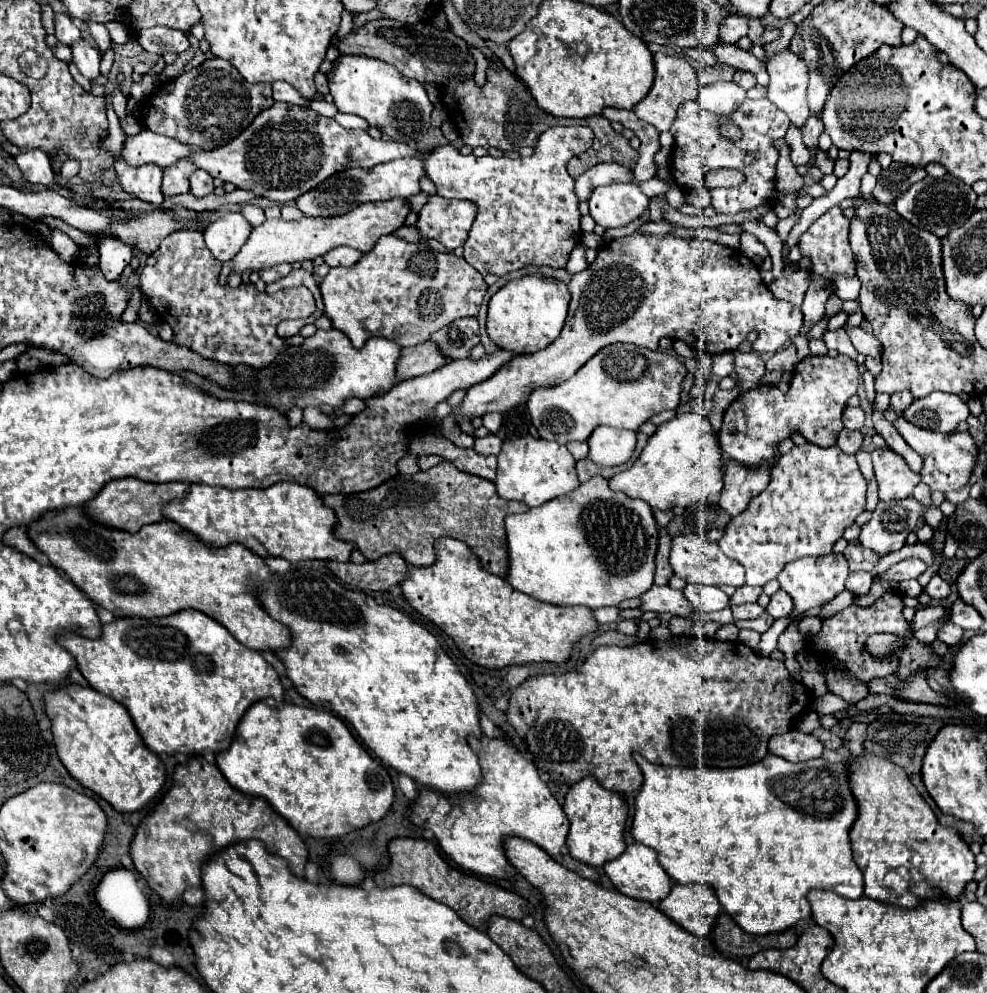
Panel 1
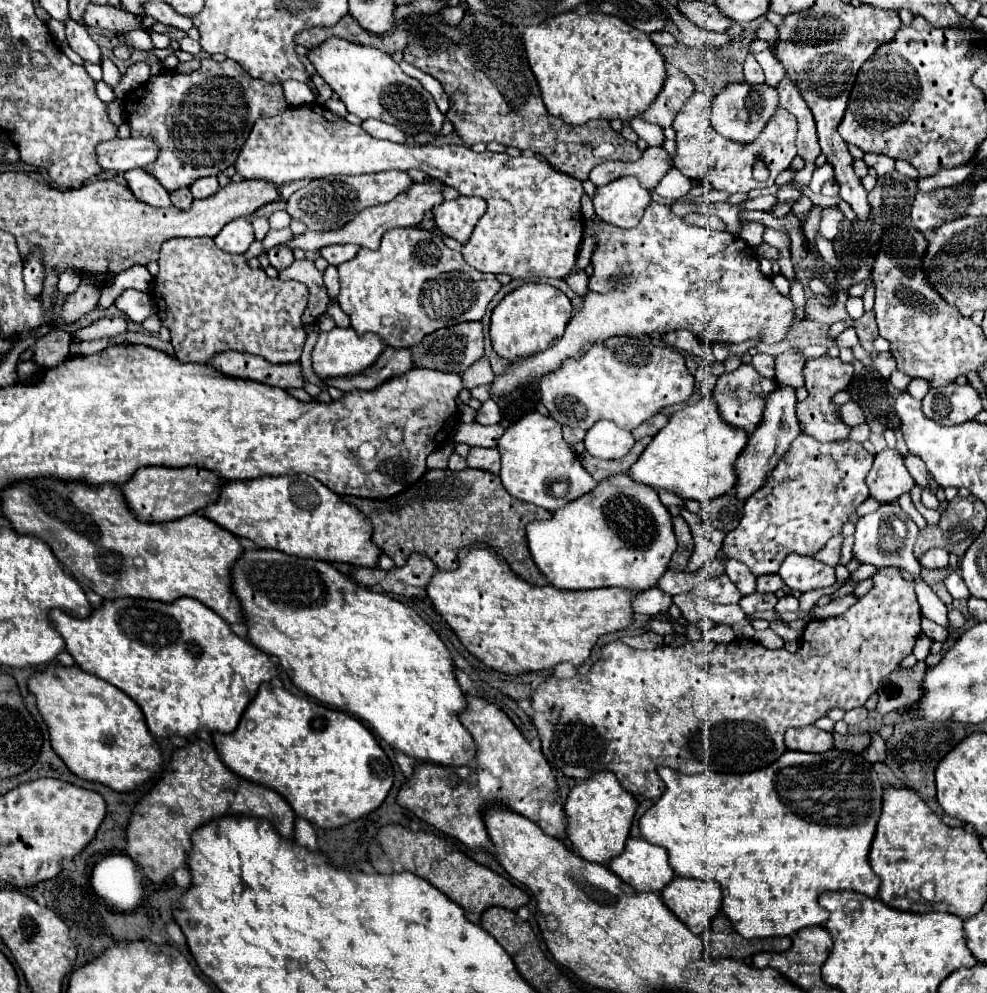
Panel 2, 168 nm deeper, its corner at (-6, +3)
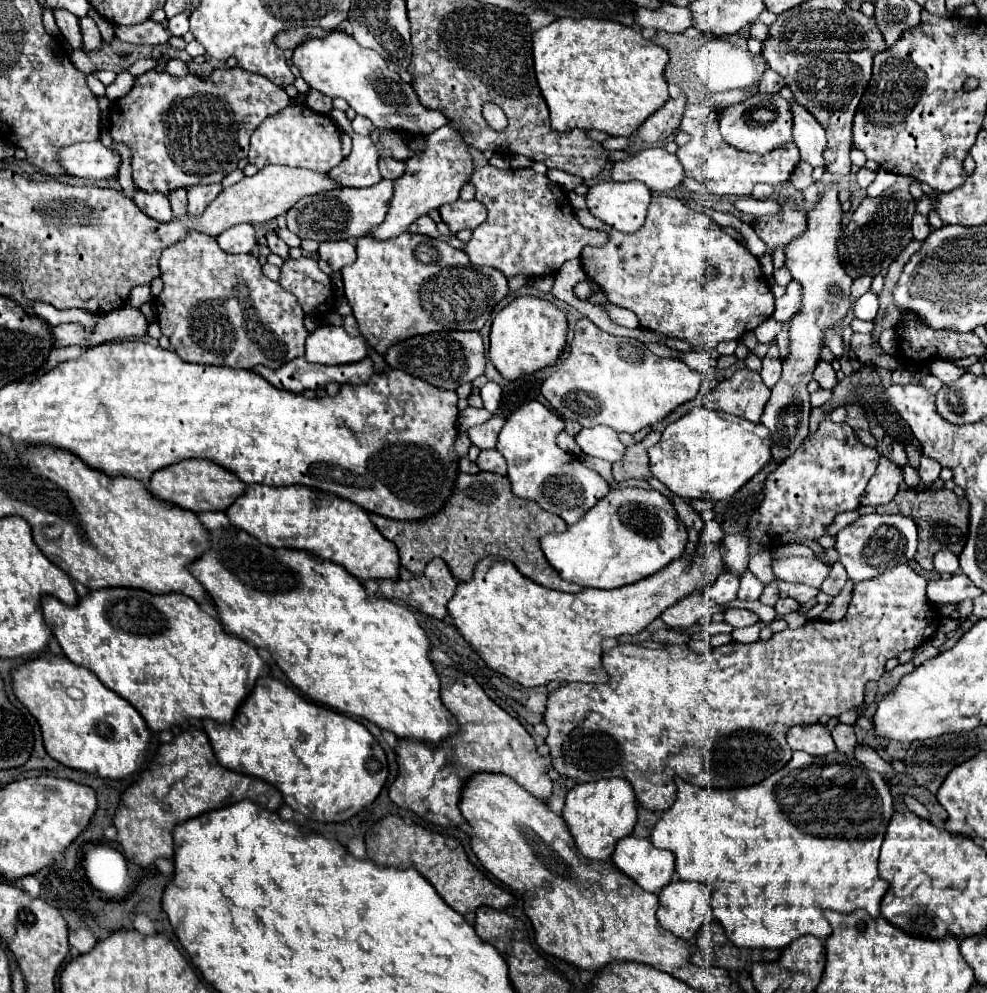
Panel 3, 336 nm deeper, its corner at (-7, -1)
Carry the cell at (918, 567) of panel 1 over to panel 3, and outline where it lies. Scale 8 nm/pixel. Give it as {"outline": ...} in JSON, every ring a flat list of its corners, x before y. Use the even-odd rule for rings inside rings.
{"outline":[[941,550,935,554,935,570,955,574,959,570,959,558,949,550]]}

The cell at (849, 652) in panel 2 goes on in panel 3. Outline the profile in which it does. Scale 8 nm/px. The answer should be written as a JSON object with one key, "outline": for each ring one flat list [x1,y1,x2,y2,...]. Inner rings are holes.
{"outline":[[899,564,891,570,885,570,881,576,873,578,873,580,865,580,861,584,853,586,853,598,849,604,849,610,845,614,843,620,839,622,823,622,823,620,809,620,805,626,797,628,797,630,783,630,783,632,775,632,767,642,765,640,757,640,751,644,739,644,739,642,729,642,723,644,719,648,713,648,713,652,709,654,695,654,689,650,687,644,683,646,667,646,667,648,641,648,635,644,619,644,615,648,611,648,609,652,603,654,603,666,609,674,609,682,607,684,565,684,561,686,557,692,549,694,547,700,547,712,545,712,545,724,549,728,549,736,547,736,547,744,551,748,551,758,553,758,553,766,559,774,573,778,577,782,593,782,593,780,601,780,601,778,625,778,631,782,637,802,651,810,651,812,665,812,667,808,673,806,675,802,675,774,679,778,683,778,689,784,697,784,701,788,743,788,743,786,753,786,759,784,761,780,765,780,767,776,775,774,777,770,781,770,789,760,791,760,791,748,785,742,785,734,791,726,795,724,815,724,819,722,819,718,823,714,827,716,839,716,847,710,853,710,857,706,863,704,863,690,865,684,873,678,879,680,885,672,885,662,889,658,899,656,903,650,913,650,917,646,921,646,925,640,929,640,937,628,939,628,939,620,941,616,937,616,937,610,933,608,933,604,929,602,927,594,925,594,925,586,927,580,923,576,919,576,911,566,907,564],[577,710,583,710,583,720,575,720,573,716,561,720,561,724,557,722,557,714,579,714]]}

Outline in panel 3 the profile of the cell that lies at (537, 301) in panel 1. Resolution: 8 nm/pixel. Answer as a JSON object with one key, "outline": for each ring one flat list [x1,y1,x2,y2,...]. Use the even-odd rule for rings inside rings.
{"outline":[[523,296,507,304,493,320,489,358,505,380,517,380,527,374,535,374,563,354,567,336,567,318,551,302,535,296]]}

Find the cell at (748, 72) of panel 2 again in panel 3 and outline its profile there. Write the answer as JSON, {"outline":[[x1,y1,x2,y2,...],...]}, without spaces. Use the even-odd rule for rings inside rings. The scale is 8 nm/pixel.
{"outline":[[767,70,765,76,761,78,759,92,761,94,777,94,781,88,783,88,783,80,773,70]]}

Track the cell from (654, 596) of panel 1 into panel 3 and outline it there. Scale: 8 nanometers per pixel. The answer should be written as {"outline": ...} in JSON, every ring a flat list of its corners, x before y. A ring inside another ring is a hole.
{"outline":[[733,608,733,610,725,610,725,622,729,622,733,628,745,628,745,626,757,624,759,616,755,612,751,612,751,610]]}

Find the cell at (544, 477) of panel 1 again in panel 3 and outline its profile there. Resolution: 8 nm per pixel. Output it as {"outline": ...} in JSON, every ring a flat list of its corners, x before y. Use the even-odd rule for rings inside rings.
{"outline":[[531,400,523,404,517,412,513,412,505,426,499,432,497,450,505,456,509,466,509,480,513,486,513,494,535,500,547,512,561,516,567,524,575,524,583,518,587,510,591,510,611,488,609,484,575,456,563,452,555,436,563,430,561,420,551,414,541,402]]}

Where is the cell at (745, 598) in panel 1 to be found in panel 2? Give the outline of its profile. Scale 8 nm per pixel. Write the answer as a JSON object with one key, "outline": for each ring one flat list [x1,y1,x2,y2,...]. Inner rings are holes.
{"outline":[[760,576,760,580,756,582,756,592,760,594,774,594,784,586,784,582,780,580,780,576]]}

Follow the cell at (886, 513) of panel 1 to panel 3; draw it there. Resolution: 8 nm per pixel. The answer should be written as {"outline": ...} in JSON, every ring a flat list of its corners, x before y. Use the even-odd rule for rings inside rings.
{"outline":[[901,514,859,516,853,524,837,532,835,550,851,582,871,580,879,576,879,572,893,568,893,562,909,562,913,558,917,550,917,528,911,518,901,516]]}

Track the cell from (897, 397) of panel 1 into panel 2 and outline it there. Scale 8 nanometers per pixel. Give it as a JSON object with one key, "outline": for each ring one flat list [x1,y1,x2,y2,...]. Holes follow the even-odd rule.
{"outline":[[914,378,910,384,908,384,908,394,912,396,912,398,916,398,916,400,922,400,924,396,926,396,926,392,928,392,928,382,926,380,920,380,920,378]]}

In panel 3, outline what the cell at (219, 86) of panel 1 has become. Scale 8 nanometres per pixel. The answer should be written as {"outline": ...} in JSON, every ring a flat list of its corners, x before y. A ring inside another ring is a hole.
{"outline":[[217,68,211,76,199,78,187,74,183,78,167,72,149,70,135,78,133,88,123,98,115,100,109,116,109,134,113,142,123,142,131,150,133,182,143,192,169,194,175,188,189,188,195,184,221,182,237,168,237,162,249,152,249,138,253,130,267,118,289,104,287,92,267,80,265,76,241,68]]}

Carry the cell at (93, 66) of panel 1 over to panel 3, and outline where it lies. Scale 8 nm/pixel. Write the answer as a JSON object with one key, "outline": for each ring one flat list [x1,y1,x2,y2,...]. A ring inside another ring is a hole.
{"outline":[[55,8,55,22,61,30,61,34,65,36,65,40,73,46,73,48,81,48,81,30,79,30,79,18,73,16,71,12,63,10,63,8]]}

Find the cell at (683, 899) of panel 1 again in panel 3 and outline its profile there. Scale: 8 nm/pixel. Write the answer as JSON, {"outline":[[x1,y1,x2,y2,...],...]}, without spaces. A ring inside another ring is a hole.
{"outline":[[671,882,659,894,657,920,681,940,691,940,704,922,714,920,711,890,701,882]]}

